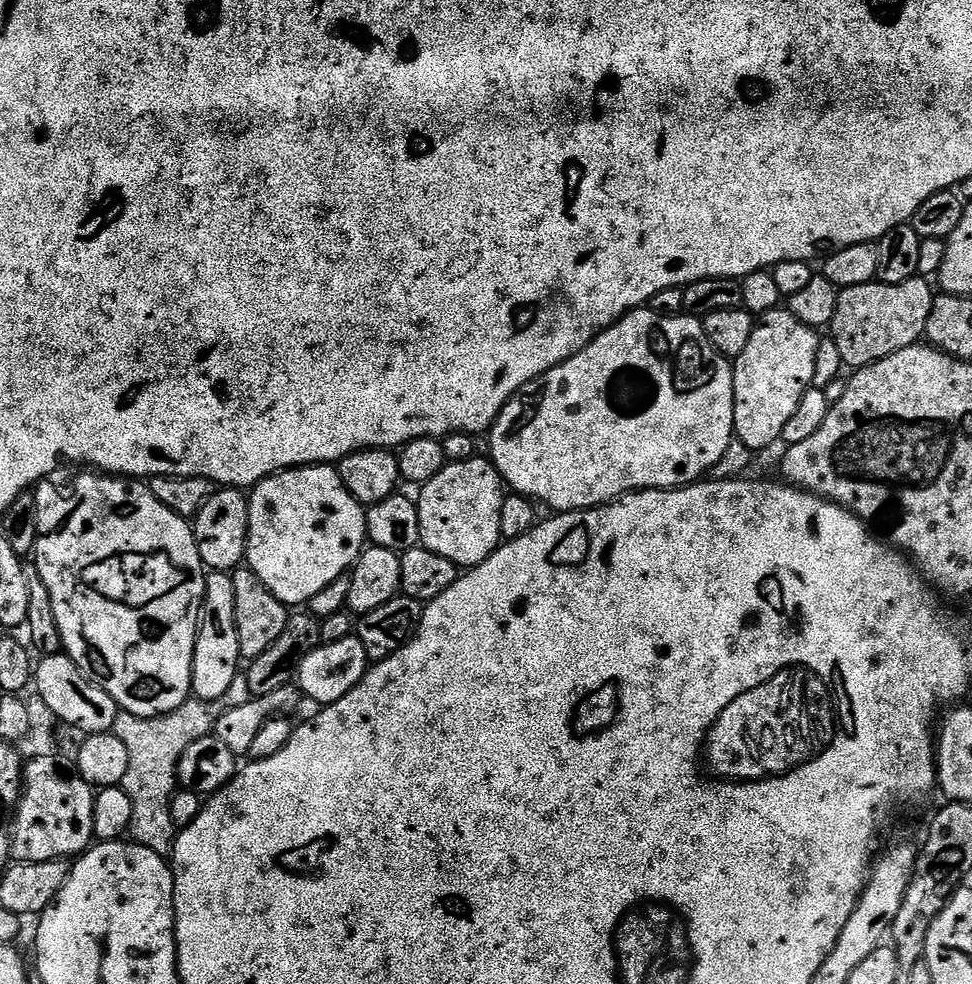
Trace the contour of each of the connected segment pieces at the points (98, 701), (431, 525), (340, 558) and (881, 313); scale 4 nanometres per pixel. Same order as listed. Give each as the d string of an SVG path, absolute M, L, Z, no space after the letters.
M66 654L44 656L34 668L34 690L42 696L44 702L56 715L61 725L69 724L77 728L80 734L93 732L112 732L118 711L114 698L83 676L80 667Z
M473 458L445 463L444 468L429 484L419 489L420 544L442 558L450 558L458 566L475 566L484 563L501 543L500 515L506 495L506 485L491 459Z
M305 464L303 468L286 468L283 472L276 472L273 476L268 476L261 480L259 484L251 489L248 496L248 550L246 564L247 567L254 570L254 574L258 574L258 578L262 578L262 582L266 582L269 590L283 604L289 606L307 605L308 601L314 598L314 594L318 594L318 590L330 586L330 582L341 579L355 565L356 561L360 559L360 553L366 547L367 540L368 527L366 526L365 505L356 501L350 494L350 490L346 490L339 471L332 464Z
M924 278L907 280L901 284L873 282L846 288L840 292L838 310L830 325L831 339L842 354L842 362L849 369L865 368L898 350L908 348L924 336L930 318L934 289Z

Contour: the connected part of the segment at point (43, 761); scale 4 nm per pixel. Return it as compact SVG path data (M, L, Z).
M59 755L29 759L22 768L22 791L20 799L14 809L14 815L10 820L10 856L16 862L50 862L51 860L68 860L69 858L79 857L81 854L88 851L90 845L93 843L94 837L92 831L94 830L94 802L96 801L94 789L91 784L87 784L81 778L79 772L76 771L75 763L62 760Z

